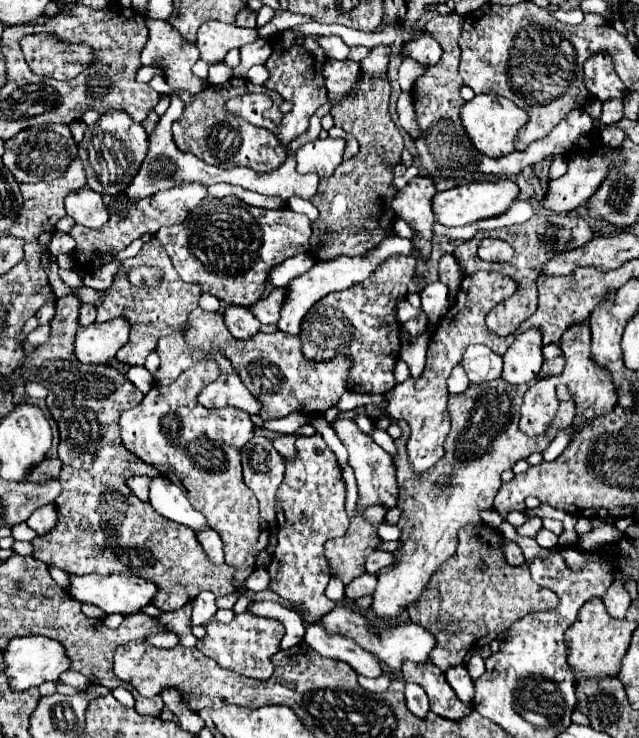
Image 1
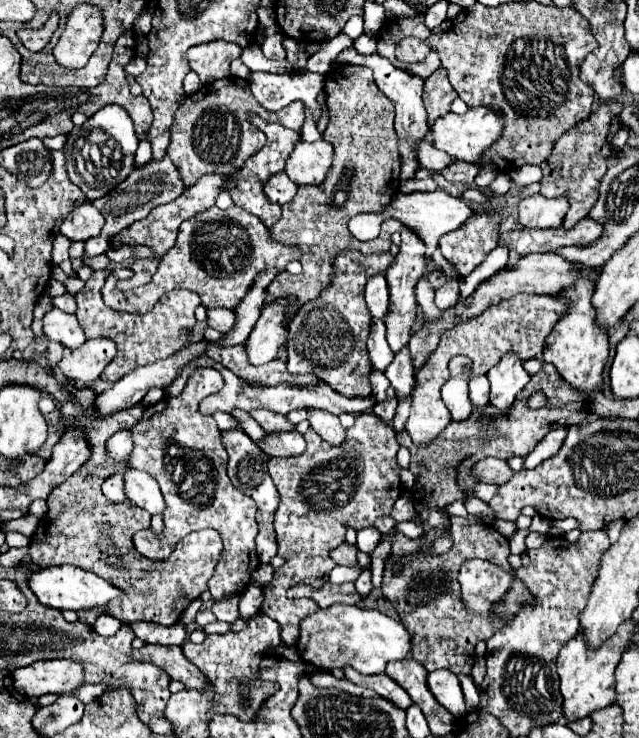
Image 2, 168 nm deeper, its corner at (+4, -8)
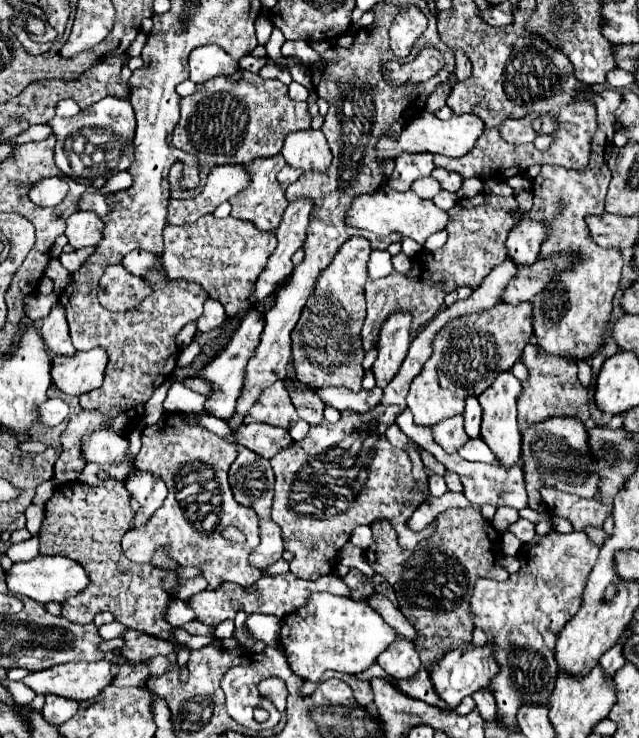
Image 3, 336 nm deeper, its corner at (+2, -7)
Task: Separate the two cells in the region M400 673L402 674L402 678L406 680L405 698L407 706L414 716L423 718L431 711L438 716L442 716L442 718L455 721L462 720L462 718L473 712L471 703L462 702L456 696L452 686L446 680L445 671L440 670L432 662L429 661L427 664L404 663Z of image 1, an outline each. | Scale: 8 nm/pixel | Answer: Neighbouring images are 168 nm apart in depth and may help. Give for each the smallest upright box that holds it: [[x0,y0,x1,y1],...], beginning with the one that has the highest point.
[[400,663,473,720],[405,683,430,718]]

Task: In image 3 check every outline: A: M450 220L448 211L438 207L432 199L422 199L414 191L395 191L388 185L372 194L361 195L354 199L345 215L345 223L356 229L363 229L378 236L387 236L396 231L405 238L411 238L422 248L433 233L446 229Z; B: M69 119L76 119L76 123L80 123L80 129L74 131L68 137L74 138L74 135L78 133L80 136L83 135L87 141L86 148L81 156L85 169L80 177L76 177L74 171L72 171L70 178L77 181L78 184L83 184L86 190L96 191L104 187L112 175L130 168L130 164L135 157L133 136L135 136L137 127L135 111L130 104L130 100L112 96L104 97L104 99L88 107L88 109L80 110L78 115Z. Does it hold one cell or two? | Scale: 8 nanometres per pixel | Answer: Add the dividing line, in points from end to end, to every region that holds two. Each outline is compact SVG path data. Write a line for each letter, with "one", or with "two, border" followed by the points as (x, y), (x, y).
A: one
B: one

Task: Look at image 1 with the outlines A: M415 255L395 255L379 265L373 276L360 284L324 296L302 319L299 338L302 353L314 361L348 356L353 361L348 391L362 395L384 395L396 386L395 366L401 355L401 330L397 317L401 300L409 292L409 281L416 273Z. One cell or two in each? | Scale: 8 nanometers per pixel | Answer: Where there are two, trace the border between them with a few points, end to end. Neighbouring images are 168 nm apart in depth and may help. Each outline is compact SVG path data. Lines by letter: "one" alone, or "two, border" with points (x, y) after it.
A: one

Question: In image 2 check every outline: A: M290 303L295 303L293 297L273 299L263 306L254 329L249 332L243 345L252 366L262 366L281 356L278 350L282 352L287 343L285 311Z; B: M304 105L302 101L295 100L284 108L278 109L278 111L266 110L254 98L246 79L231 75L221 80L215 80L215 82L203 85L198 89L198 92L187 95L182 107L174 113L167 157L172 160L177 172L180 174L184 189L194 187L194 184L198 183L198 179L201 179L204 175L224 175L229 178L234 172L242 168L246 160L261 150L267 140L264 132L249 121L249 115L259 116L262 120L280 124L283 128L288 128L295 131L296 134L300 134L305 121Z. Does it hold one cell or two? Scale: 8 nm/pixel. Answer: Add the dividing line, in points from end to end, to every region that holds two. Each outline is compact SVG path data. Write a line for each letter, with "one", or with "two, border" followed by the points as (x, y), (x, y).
A: one
B: one

